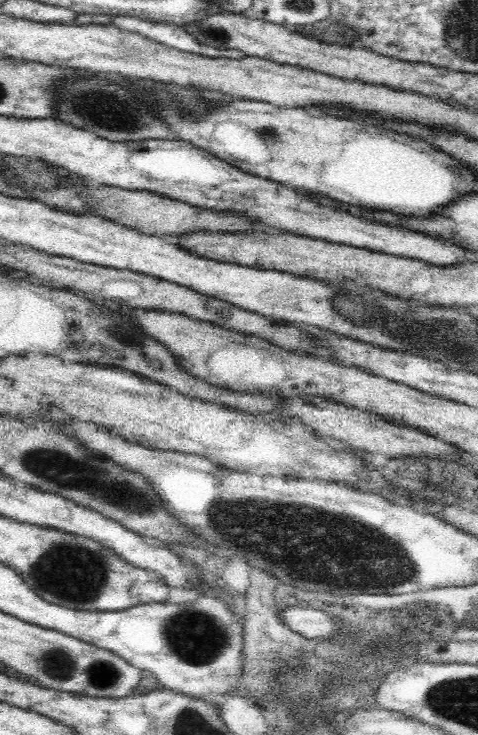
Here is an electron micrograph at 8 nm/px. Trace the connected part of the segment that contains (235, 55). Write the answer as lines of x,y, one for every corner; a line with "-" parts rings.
120,14
120,16
112,17
110,25
123,31
138,33
143,37
178,49
179,51
199,54
203,57
220,55
222,58
238,60
245,57
245,54
241,50
221,49
215,51
213,46
198,42
189,32
174,24
148,22
135,16

